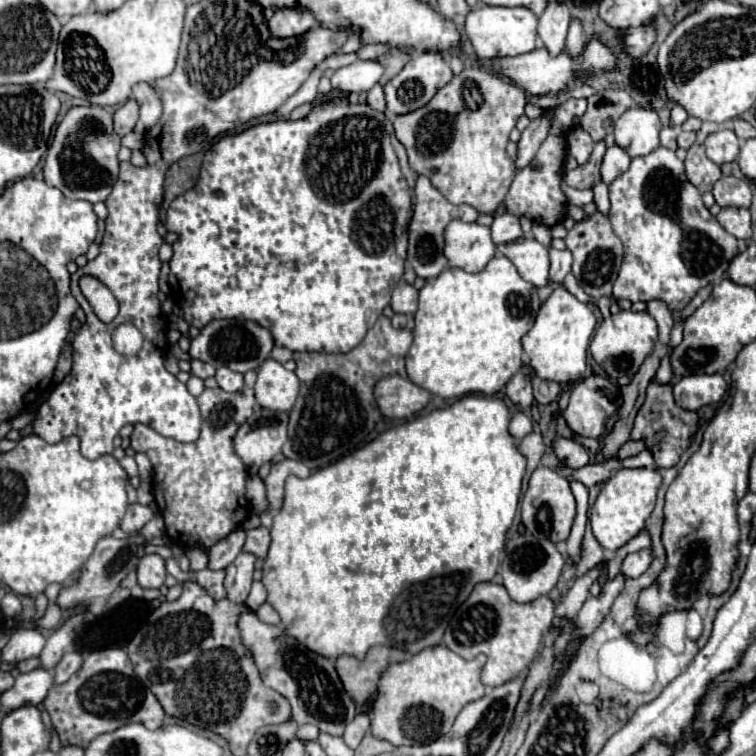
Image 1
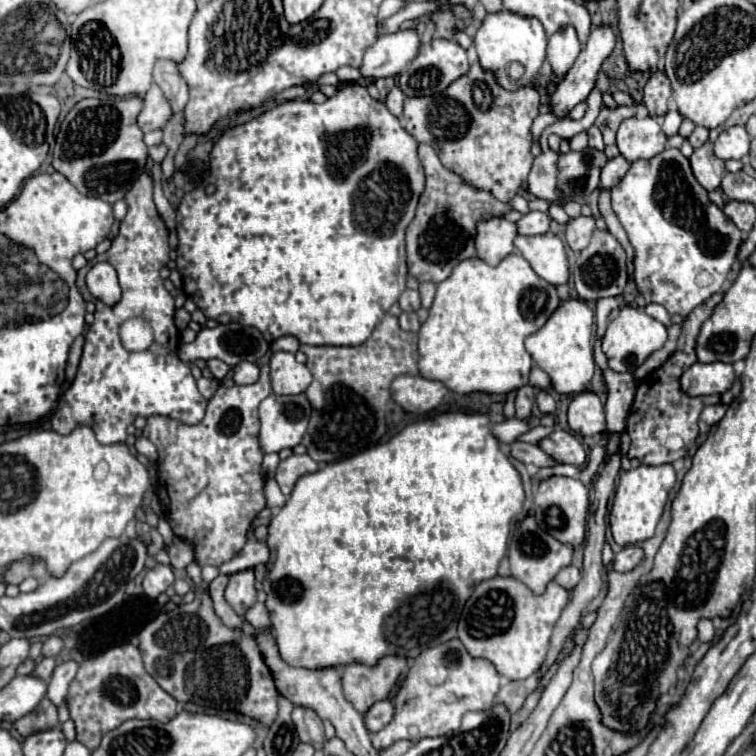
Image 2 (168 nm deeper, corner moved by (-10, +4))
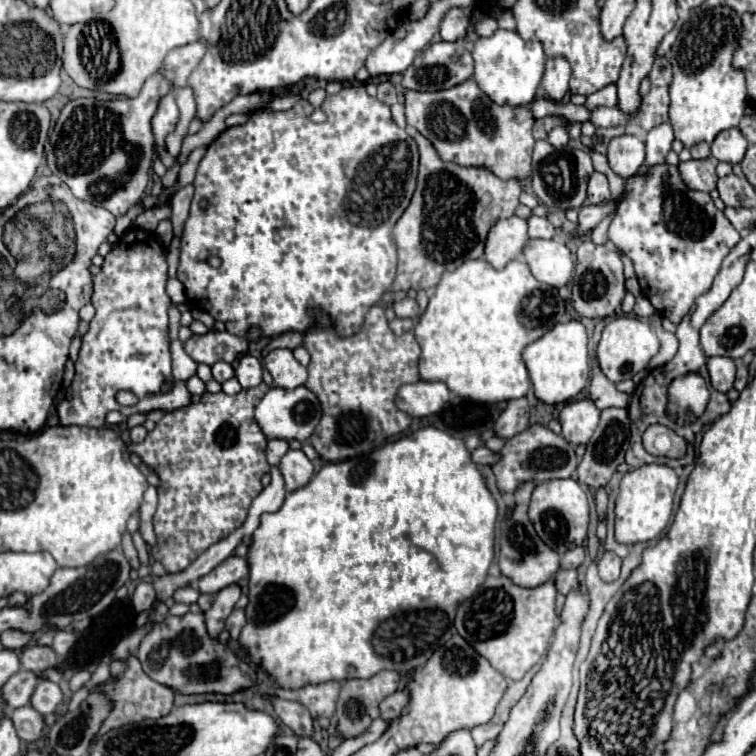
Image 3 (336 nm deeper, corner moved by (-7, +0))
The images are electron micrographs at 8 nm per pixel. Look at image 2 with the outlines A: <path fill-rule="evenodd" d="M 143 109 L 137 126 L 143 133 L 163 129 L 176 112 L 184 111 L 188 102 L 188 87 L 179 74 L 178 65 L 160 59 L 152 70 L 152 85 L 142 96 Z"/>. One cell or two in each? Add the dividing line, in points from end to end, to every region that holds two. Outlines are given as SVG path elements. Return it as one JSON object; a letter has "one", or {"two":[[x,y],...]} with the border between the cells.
{"A":{"two":[[152,83],[162,92],[173,113]]}}

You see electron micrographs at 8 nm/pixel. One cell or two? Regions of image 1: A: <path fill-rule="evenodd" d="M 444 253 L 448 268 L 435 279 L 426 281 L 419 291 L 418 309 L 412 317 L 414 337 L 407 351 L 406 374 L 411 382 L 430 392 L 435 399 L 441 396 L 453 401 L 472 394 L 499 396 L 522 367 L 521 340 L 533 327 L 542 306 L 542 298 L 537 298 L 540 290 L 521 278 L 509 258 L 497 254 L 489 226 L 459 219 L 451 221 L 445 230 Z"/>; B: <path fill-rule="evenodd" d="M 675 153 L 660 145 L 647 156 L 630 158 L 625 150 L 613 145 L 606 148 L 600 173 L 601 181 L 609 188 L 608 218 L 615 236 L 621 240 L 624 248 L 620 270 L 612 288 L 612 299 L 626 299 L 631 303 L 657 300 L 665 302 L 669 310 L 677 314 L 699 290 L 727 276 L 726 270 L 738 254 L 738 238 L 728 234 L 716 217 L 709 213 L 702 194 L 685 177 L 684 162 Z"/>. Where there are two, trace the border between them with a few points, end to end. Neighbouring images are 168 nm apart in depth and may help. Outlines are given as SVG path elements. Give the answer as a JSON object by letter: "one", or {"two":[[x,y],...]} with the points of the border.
{"A":{"two":[[496,253],[482,269],[476,272],[469,272],[460,267],[448,267]]},"B":{"two":[[632,158],[626,169],[608,185]]}}

